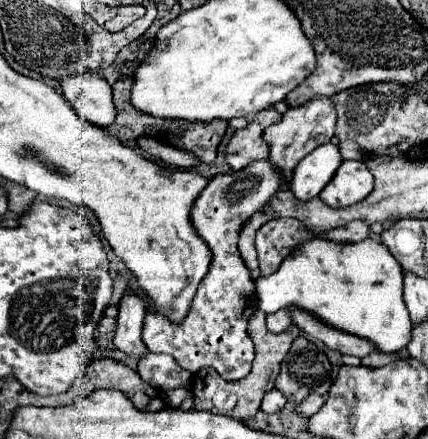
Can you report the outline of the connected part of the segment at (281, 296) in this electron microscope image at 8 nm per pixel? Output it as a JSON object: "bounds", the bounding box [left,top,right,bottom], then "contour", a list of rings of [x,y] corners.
{"bounds":[256,238,412,352],"contour":[[[366,238],[354,244],[306,240],[280,264],[278,272],[256,280],[258,306],[266,314],[298,306],[326,324],[376,342],[380,352],[396,352],[410,342],[412,320],[402,298],[402,266],[384,244]]]}

